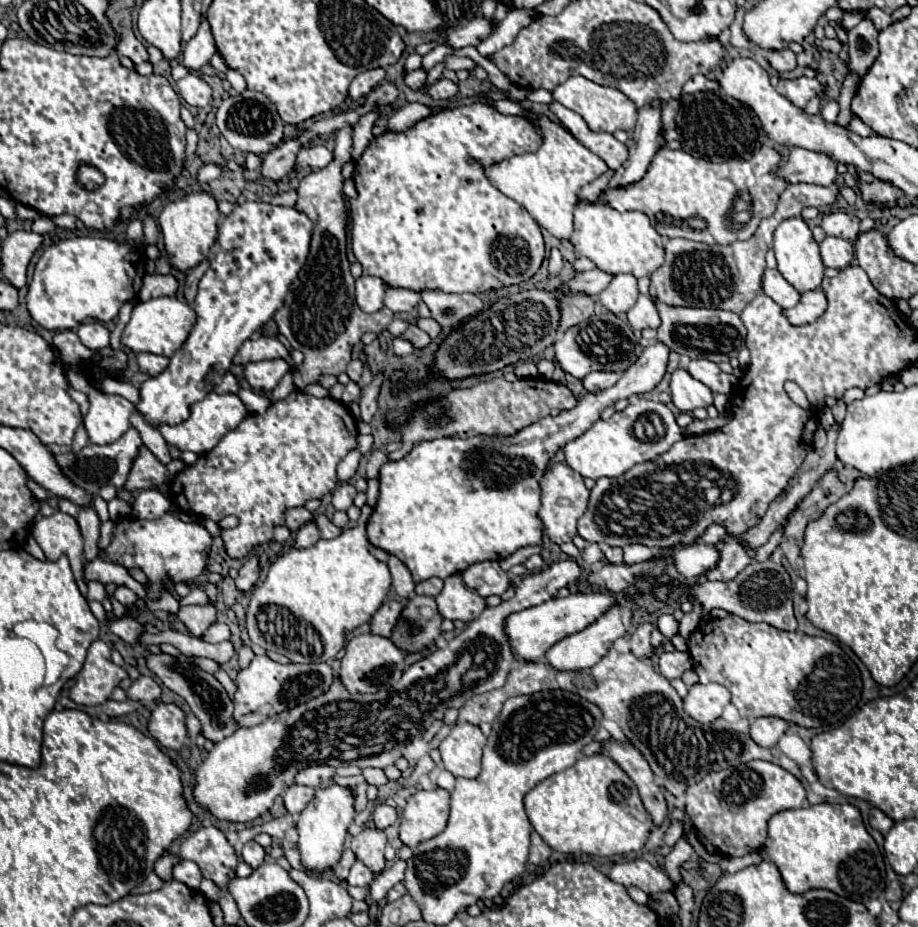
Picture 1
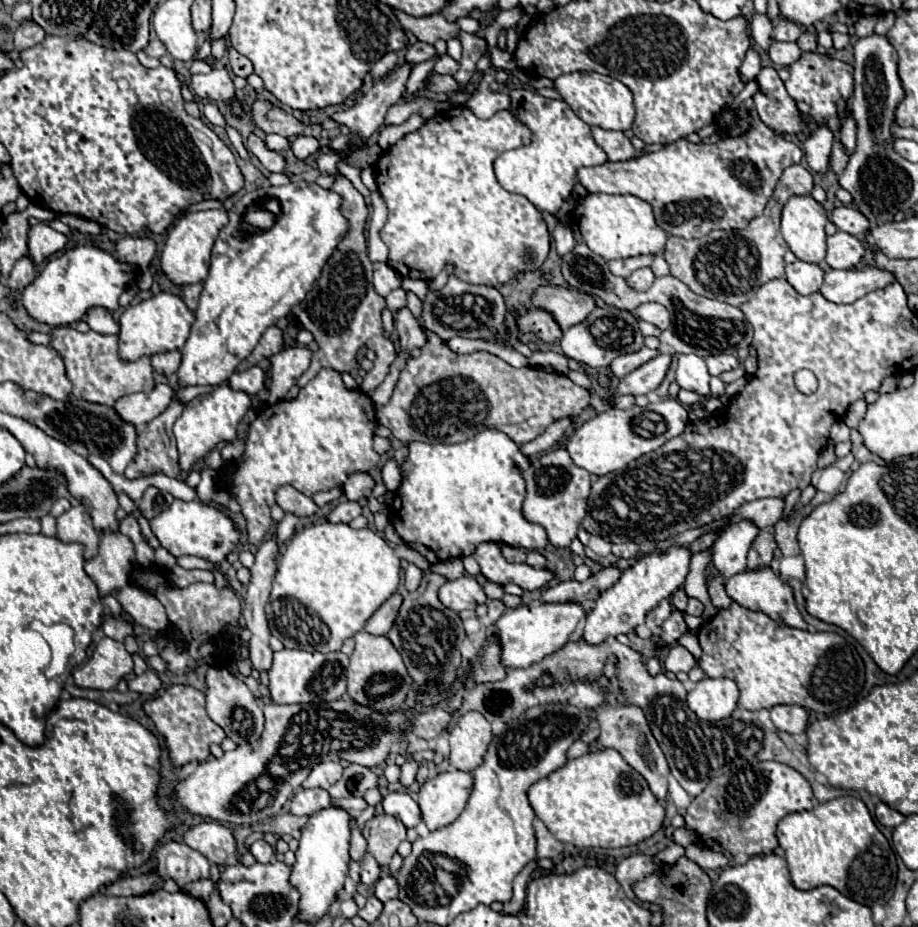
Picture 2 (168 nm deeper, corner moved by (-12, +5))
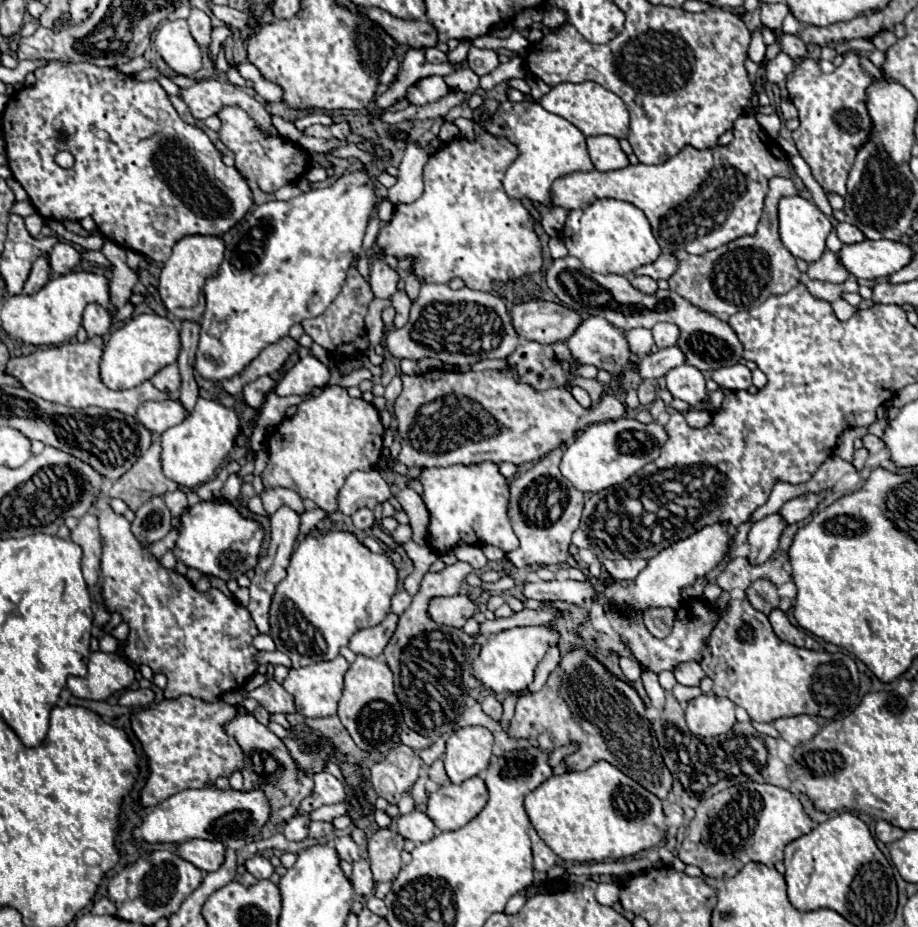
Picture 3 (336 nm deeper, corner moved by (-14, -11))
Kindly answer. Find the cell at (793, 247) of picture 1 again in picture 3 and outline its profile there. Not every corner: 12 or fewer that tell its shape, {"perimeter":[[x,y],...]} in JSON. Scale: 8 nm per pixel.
{"perimeter":[[802,196],[778,202],[782,244],[806,262],[826,250],[830,220]]}

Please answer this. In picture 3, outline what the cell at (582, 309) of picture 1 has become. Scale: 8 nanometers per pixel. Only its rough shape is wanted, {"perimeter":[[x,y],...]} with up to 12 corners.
{"perimeter":[[544,300],[516,304],[520,338],[568,340],[582,322],[574,310]]}

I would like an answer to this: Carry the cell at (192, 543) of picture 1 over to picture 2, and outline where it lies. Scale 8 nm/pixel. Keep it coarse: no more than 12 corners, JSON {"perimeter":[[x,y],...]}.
{"perimeter":[[174,500],[150,520],[160,546],[220,564],[238,544],[218,508]]}

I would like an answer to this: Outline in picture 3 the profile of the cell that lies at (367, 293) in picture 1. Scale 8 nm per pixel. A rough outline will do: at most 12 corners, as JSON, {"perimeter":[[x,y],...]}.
{"perimeter":[[384,258],[370,268],[370,288],[376,298],[390,298],[398,274]]}

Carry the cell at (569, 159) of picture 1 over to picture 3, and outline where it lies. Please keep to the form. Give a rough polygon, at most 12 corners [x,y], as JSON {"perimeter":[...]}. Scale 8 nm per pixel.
{"perimeter":[[534,100],[502,102],[484,130],[518,148],[510,198],[590,172],[584,134]]}

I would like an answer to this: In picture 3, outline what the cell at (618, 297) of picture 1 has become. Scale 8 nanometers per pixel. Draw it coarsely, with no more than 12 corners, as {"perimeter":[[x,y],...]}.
{"perimeter":[[630,276],[634,288],[644,294],[658,290],[650,276]]}

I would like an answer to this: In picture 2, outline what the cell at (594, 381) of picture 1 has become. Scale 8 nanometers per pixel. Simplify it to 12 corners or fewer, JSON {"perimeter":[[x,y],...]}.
{"perimeter":[[642,348],[618,356],[610,364],[614,378],[624,378],[644,362],[658,356],[658,350]]}

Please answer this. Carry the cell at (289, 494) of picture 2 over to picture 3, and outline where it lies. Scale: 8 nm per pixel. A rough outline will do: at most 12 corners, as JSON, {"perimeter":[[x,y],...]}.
{"perimeter":[[290,488],[262,490],[264,510],[274,514],[284,504],[304,512],[302,498]]}

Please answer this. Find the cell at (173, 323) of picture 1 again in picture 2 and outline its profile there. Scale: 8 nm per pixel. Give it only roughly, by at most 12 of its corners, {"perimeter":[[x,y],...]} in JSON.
{"perimeter":[[160,292],[120,316],[120,358],[180,350],[194,312]]}

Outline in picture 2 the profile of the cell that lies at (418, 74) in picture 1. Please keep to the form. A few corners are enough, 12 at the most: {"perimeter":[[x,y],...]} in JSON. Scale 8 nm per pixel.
{"perimeter":[[442,56],[434,64],[434,74],[454,76],[460,64]]}

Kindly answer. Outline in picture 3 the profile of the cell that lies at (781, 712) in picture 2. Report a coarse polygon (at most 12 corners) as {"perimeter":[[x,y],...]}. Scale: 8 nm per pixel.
{"perimeter":[[806,714],[778,718],[774,728],[792,746],[810,740],[818,724]]}

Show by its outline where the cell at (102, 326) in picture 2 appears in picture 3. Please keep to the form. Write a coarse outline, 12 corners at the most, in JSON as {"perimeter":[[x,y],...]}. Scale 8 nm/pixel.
{"perimeter":[[88,304],[82,326],[88,336],[110,330],[110,312],[100,304]]}

